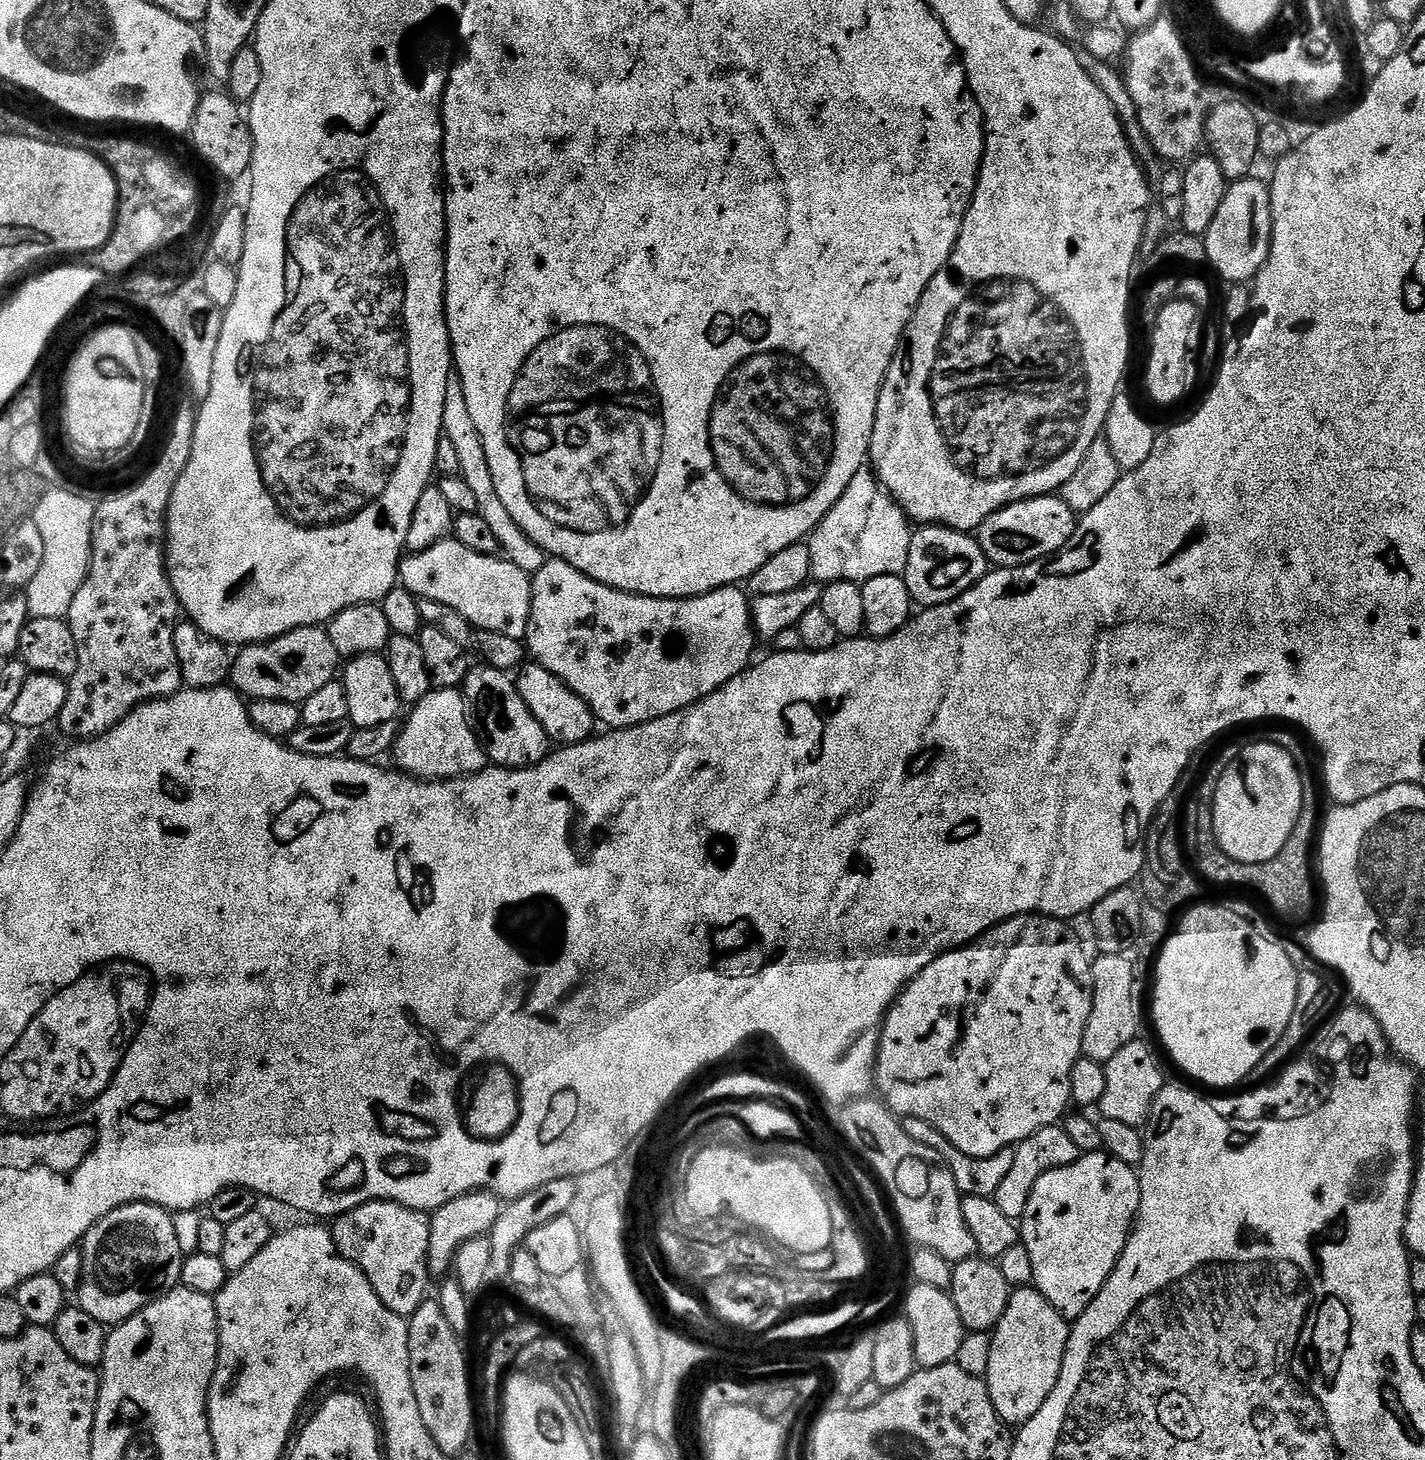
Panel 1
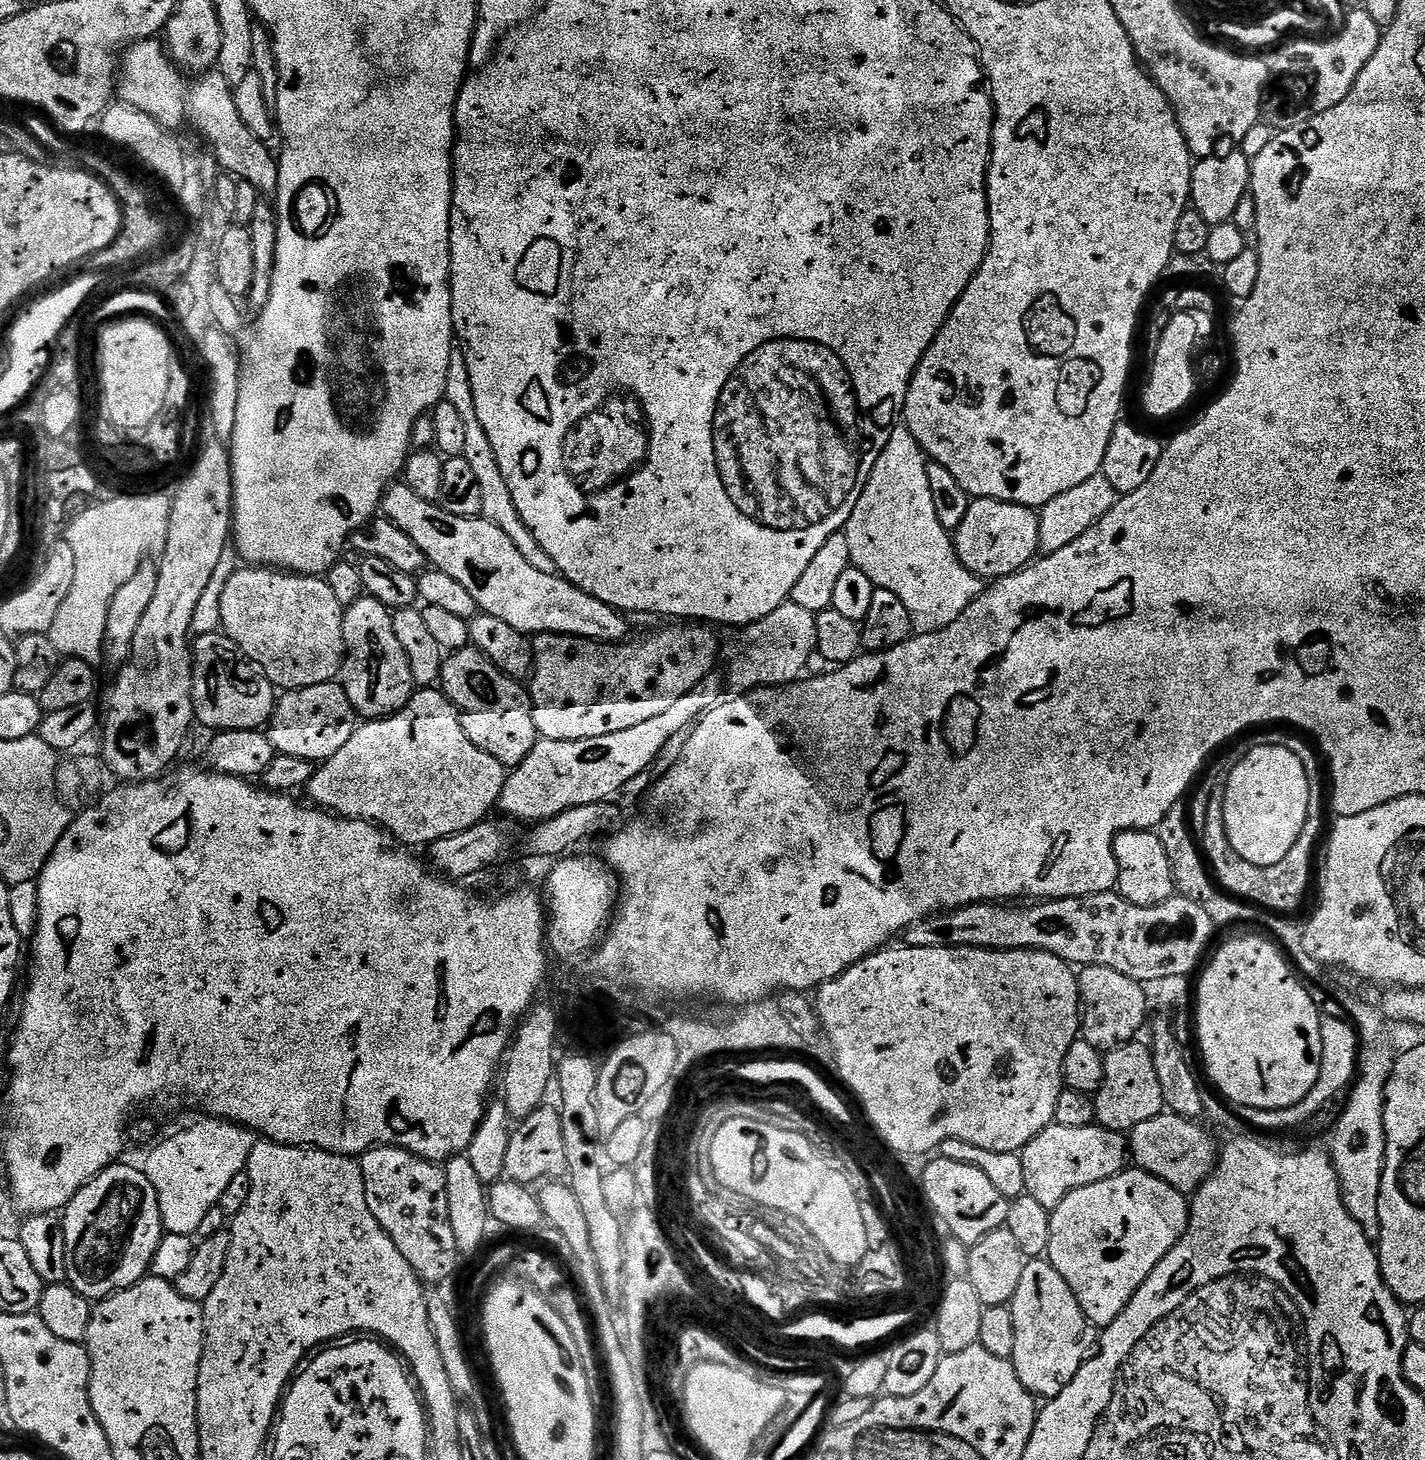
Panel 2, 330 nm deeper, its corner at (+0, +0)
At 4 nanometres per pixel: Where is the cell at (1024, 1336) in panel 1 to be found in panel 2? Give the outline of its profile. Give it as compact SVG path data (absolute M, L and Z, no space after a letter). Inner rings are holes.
M1032 1258L1024 1265L1022 1279L1018 1281L1018 1290L1014 1290L1010 1307L1014 1314L1014 1354L1011 1361L1018 1374L1018 1382L1022 1382L1022 1386L1026 1386L1026 1390L1037 1398L1051 1398L1062 1394L1062 1390L1070 1386L1085 1360L1089 1359L1098 1336L1097 1329L1088 1321L1086 1314L1082 1314L1082 1306L1078 1306L1074 1290L1066 1286L1066 1278L1062 1278L1062 1274L1054 1270L1049 1260Z

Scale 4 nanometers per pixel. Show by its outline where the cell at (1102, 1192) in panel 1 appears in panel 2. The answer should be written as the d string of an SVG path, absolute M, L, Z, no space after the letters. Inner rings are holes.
M1139 1170L1119 1172L1117 1176L1066 1194L1060 1205L1051 1209L1050 1246L1046 1259L1058 1274L1062 1274L1062 1278L1066 1278L1066 1286L1074 1290L1074 1298L1078 1298L1082 1314L1086 1314L1093 1326L1103 1330L1118 1318L1118 1314L1122 1314L1122 1310L1126 1310L1130 1298L1138 1294L1138 1286L1150 1278L1150 1270L1154 1270L1154 1266L1158 1266L1158 1262L1162 1262L1162 1258L1166 1258L1182 1238L1188 1229L1189 1211L1189 1197L1162 1182L1162 1178Z

